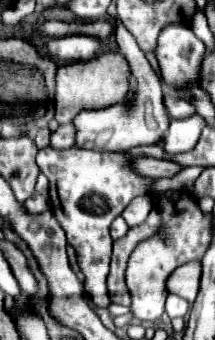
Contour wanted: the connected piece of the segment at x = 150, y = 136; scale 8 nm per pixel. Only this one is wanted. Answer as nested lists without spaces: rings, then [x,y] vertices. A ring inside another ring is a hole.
[[[116,18],[114,34],[116,34],[116,42],[120,46],[120,54],[128,60],[132,74],[136,74],[136,82],[130,90],[132,98],[112,104],[108,108],[100,108],[100,110],[82,110],[74,120],[76,146],[90,148],[90,150],[130,150],[136,146],[160,144],[168,126],[170,126],[170,120],[172,120],[164,106],[164,92],[162,92],[160,76],[152,70],[144,52],[138,48],[136,40],[124,28],[120,18]]]

